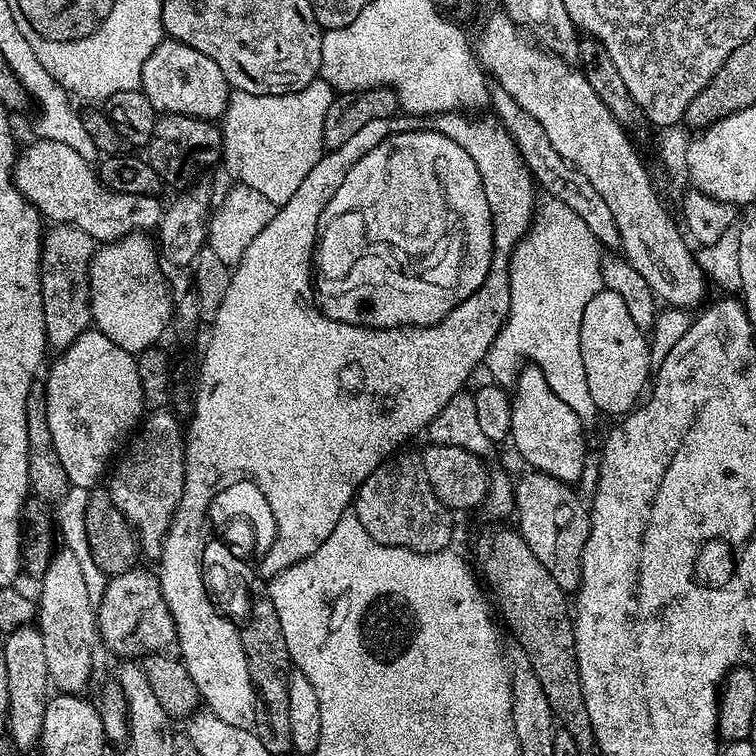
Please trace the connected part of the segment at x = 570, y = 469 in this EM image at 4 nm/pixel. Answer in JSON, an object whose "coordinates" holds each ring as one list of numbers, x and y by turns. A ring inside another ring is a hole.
{"coordinates":[[535,366,521,367,511,393,512,401,512,434,510,444,528,463,531,469,546,472,562,482,575,485,576,480,584,476,584,463,588,460,588,444,584,441,586,429,583,422,550,390,550,382,546,382,546,374]]}

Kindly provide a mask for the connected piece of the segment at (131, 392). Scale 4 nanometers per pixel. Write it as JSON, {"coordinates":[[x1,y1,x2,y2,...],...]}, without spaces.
{"coordinates":[[95,330,83,332,69,348,63,349,57,356,60,357,53,362,48,380,43,381,46,390,46,418,50,422,50,434,54,437,54,450,58,450,58,458,66,470,69,485,91,490,105,479,110,468,108,459,121,451,122,445,137,431,145,415,136,356,122,350,122,346,114,346,106,334]]}

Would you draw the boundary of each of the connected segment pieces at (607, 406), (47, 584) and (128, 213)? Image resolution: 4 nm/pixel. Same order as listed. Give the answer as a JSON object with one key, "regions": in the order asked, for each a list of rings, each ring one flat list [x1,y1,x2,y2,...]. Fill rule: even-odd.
{"regions":[[[601,290,594,294,594,298,590,298,586,311,582,314,580,349,582,366,586,366,586,386,590,386,594,406,601,413,609,412,616,416,612,418,620,418,641,403,650,384,649,343,649,337,634,326,634,321,618,294]],[[67,546,53,551,52,561,46,570,44,579,39,581,40,598,38,597,38,627,41,632,43,649,46,650,46,661,49,667,49,678,56,684,61,693,80,694,85,690,88,679,92,676,92,663,96,660,96,644,98,648,98,629,96,627,97,605,94,603,94,592,88,589,88,576,84,573,86,564,79,561]],[[36,138,33,141,33,144,25,152,23,149,17,155,12,178,16,181,17,190,40,211,40,215,45,221,78,226,97,242,120,240,123,236,132,236,136,232,147,233,159,225,162,204,160,206,161,201,157,197,111,192,101,182,97,169,89,160,82,158,82,154,78,154,78,150,70,150,70,146,53,140]]]}

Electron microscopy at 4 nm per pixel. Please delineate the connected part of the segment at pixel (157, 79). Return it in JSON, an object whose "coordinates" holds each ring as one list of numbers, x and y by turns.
{"coordinates":[[171,38,161,40,160,45,146,58,146,66,142,66,142,78,140,79,140,91,150,98,150,106,154,106,157,113,173,116,182,114,183,116,197,116,203,120,219,121,227,108,230,85,228,79,218,70,218,62,214,58,206,58,194,46,183,44]]}

